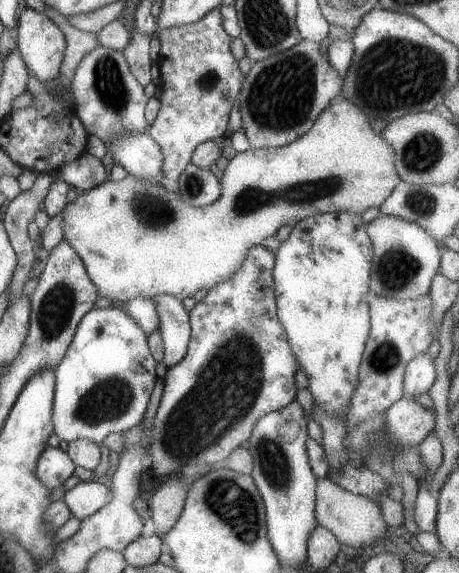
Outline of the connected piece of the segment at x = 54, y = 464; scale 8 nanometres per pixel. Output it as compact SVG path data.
M45 446L35 462L34 474L48 490L59 487L73 473L75 464L66 451Z

